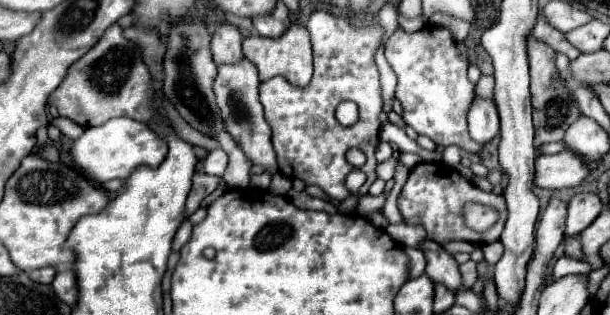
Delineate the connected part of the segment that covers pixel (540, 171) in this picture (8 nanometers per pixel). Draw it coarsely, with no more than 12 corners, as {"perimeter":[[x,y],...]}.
{"perimeter":[[565,149],[535,161],[535,185],[565,189],[581,185],[589,167]]}

